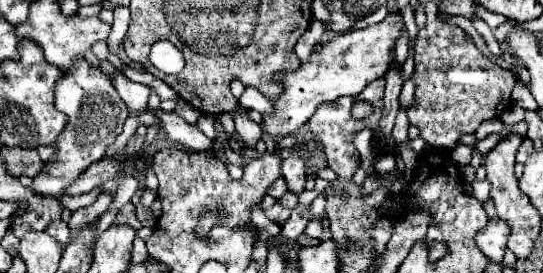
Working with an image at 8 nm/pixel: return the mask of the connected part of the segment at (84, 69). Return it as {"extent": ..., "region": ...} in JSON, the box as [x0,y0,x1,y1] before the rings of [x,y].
{"extent":[31,60,127,198],"region":[[[79,60],[55,86],[55,108],[67,114],[69,122],[57,140],[57,158],[47,162],[47,168],[33,178],[31,190],[59,198],[89,164],[103,158],[107,146],[121,134],[123,122],[127,120],[127,106],[119,100],[113,84],[99,68],[91,66],[87,60]]]}

